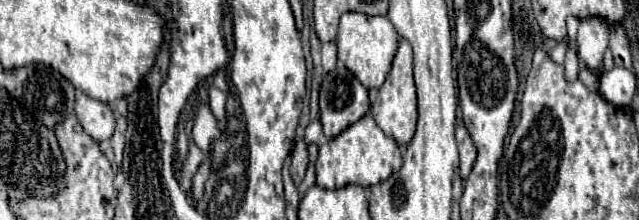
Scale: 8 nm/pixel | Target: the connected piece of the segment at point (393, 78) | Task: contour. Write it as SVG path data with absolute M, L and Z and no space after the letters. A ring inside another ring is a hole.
M401 38L399 50L393 60L393 68L385 80L385 84L379 88L377 100L371 104L371 116L375 118L377 126L391 136L399 146L407 146L415 134L417 124L417 96L415 96L415 84L413 84L413 52L407 40Z

